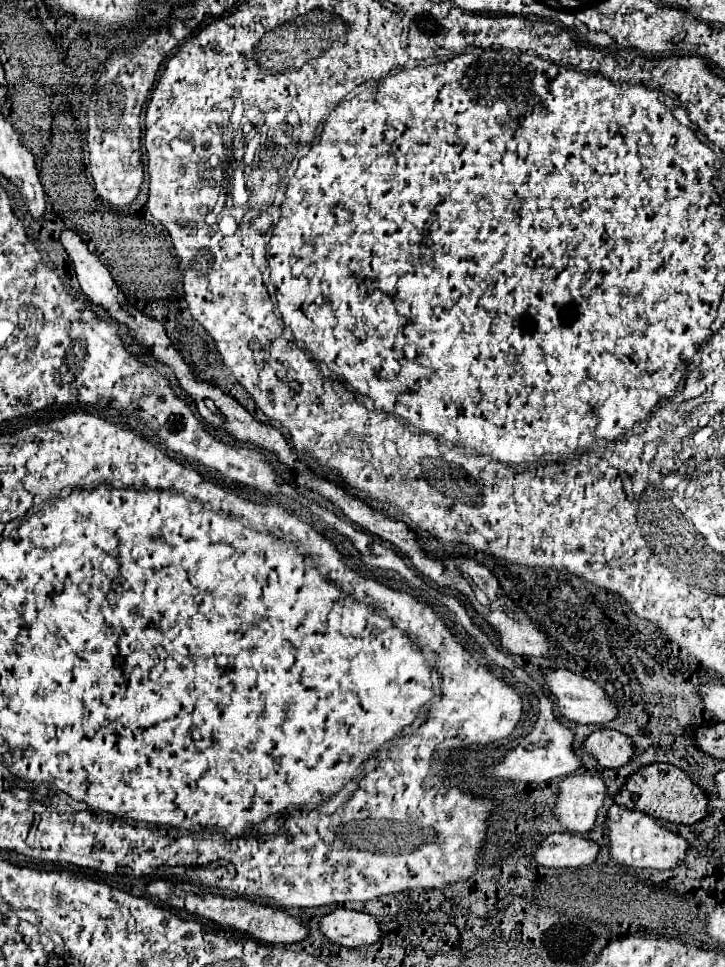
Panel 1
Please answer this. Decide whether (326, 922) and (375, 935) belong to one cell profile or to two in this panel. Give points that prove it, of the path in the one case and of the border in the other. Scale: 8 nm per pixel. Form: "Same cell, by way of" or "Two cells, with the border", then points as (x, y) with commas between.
Same cell, by way of (328, 922)

